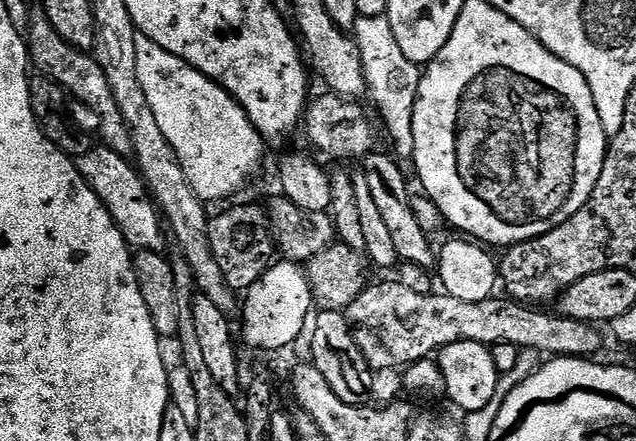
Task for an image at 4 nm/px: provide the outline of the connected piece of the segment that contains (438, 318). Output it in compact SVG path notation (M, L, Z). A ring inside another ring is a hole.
M383 282L368 285L361 295L345 309L345 315L353 325L355 340L363 351L363 356L371 363L372 369L387 370L389 368L405 368L419 360L428 359L433 353L446 348L457 341L476 341L479 344L492 346L498 342L517 345L520 349L531 348L545 353L545 356L581 356L591 358L597 356L603 348L603 338L598 327L588 322L566 318L560 314L543 314L531 310L529 306L518 301L500 296L492 296L484 301L463 302L444 292L423 294L413 287L401 282Z

